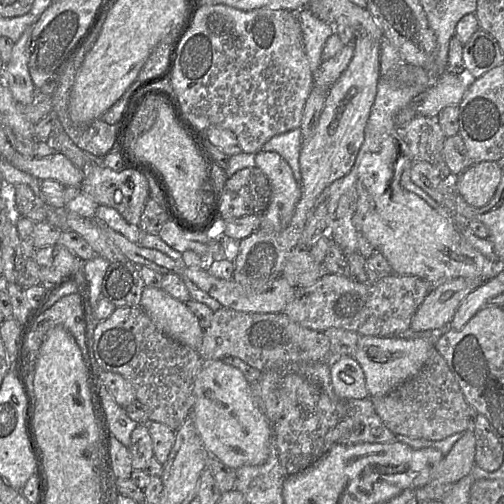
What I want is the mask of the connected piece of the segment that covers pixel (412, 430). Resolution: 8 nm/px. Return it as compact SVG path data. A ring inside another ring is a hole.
M433 346L429 356L420 371L398 385L391 392L383 396L369 396L375 411L383 424L395 435L406 435L412 438L440 441L455 433L466 432L468 427L468 408L460 386L449 369L443 356Z

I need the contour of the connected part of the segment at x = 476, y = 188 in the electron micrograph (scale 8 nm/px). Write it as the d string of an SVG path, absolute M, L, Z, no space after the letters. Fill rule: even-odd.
M481 161L467 167L457 176L455 191L470 206L481 208L493 197L502 177L494 161Z

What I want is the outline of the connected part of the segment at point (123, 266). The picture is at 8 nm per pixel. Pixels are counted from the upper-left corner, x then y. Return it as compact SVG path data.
M111 262L102 280L101 296L116 307L139 306L145 287L139 274L141 266L132 262Z

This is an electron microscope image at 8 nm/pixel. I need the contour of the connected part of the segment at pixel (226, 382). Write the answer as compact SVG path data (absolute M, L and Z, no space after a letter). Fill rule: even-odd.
M205 360L197 374L190 415L207 452L232 469L261 465L269 453L270 423L240 370L223 360Z

